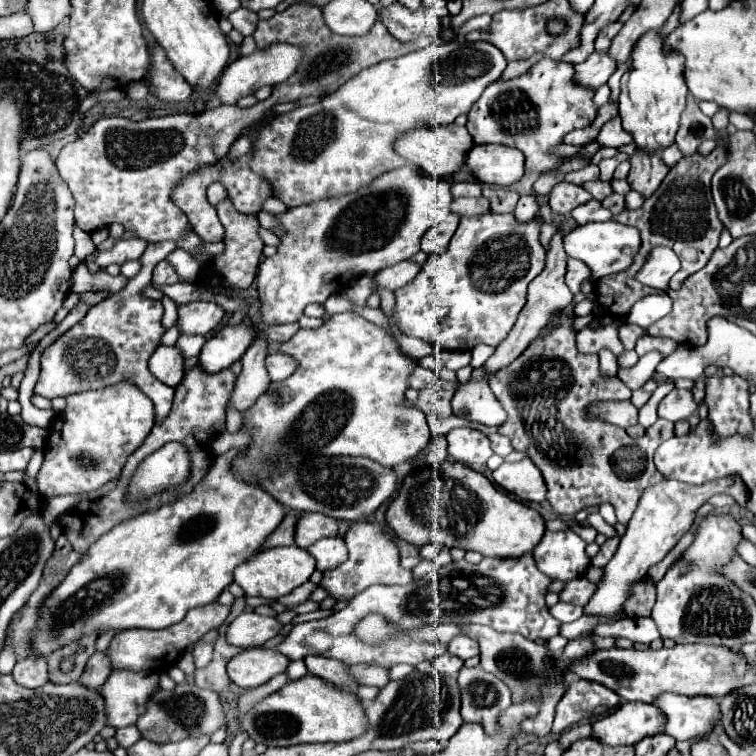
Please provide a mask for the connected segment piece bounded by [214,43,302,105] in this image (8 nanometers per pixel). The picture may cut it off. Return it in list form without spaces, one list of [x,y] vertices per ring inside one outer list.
[[[286,43],[272,45],[264,51],[258,49],[256,53],[248,55],[248,57],[240,57],[240,59],[232,61],[222,71],[222,75],[218,77],[218,83],[216,83],[214,91],[224,105],[234,105],[238,99],[242,99],[246,95],[252,95],[256,89],[260,89],[264,85],[276,85],[276,83],[286,81],[286,77],[290,77],[294,73],[294,69],[298,67],[298,61],[302,61],[302,51],[292,47],[292,45],[286,45]]]

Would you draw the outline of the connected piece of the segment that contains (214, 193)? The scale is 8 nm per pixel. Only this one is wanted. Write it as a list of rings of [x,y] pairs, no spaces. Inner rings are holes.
[[[212,183],[208,187],[208,191],[206,191],[206,197],[208,197],[208,203],[216,207],[218,203],[222,203],[222,201],[228,199],[228,191],[226,191],[226,187],[222,183]]]

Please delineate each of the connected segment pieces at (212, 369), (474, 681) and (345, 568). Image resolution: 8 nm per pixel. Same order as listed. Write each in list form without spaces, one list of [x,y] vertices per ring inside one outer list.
[[[226,325],[222,331],[218,331],[214,337],[210,337],[198,357],[198,367],[204,373],[220,373],[222,369],[228,369],[234,361],[238,361],[244,353],[244,349],[250,347],[256,333],[242,325],[230,327]]]
[[[462,667],[458,675],[462,693],[462,717],[466,723],[480,723],[494,733],[494,717],[512,705],[510,687],[482,667]]]
[[[370,521],[352,523],[344,535],[344,541],[348,545],[348,559],[342,565],[338,565],[336,569],[326,571],[320,581],[320,587],[326,589],[332,599],[348,601],[354,593],[360,593],[374,583],[408,585],[410,581],[414,581],[412,571],[408,571],[400,565],[400,551],[398,551],[398,543],[396,543],[398,539],[392,533],[388,533],[384,527],[370,523]]]

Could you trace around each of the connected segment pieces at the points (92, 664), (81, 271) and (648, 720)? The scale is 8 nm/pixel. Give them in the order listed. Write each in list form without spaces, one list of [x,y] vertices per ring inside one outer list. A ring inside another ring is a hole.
[[[94,653],[88,659],[86,669],[84,669],[82,677],[78,679],[78,683],[86,685],[88,689],[98,689],[98,687],[104,685],[104,681],[108,679],[110,673],[112,673],[112,667],[110,667],[108,655],[106,653]]]
[[[80,263],[74,271],[72,271],[72,285],[70,291],[74,293],[84,293],[84,291],[92,291],[92,289],[108,289],[110,293],[114,293],[118,287],[124,287],[128,279],[122,274],[112,276],[106,271],[98,271],[92,273],[84,263]]]
[[[642,701],[624,703],[610,715],[592,723],[594,737],[606,745],[636,745],[640,739],[664,733],[666,715]]]

